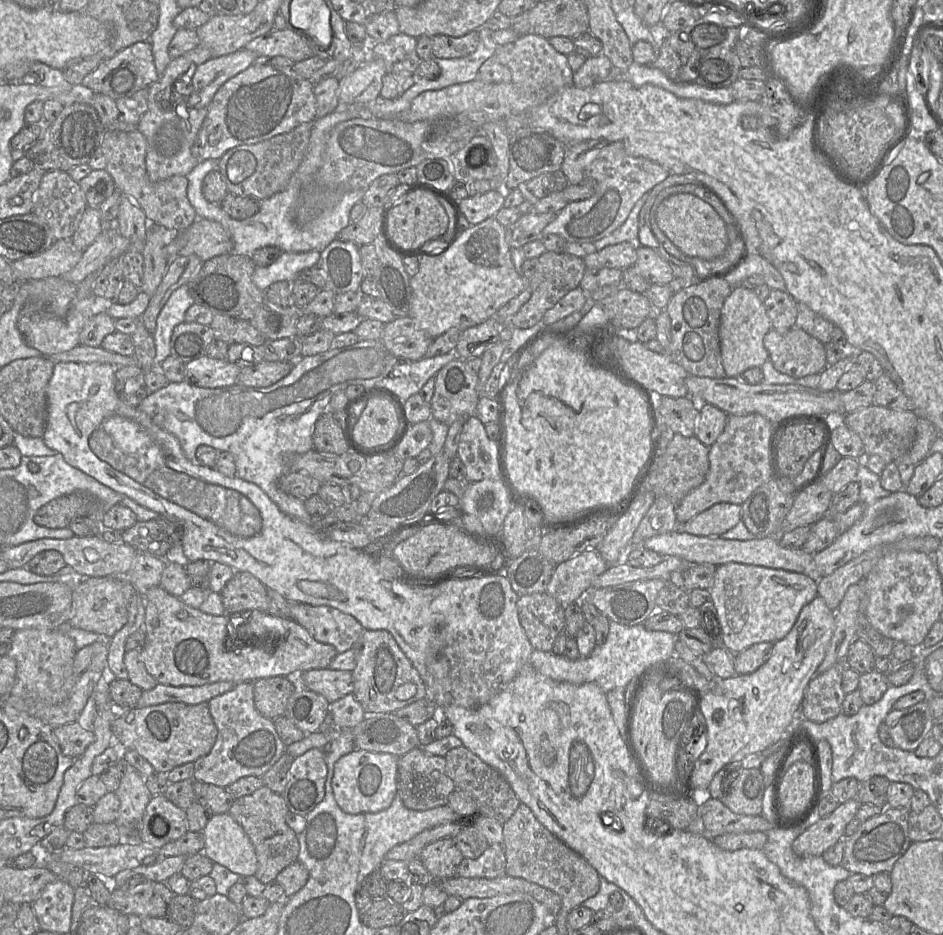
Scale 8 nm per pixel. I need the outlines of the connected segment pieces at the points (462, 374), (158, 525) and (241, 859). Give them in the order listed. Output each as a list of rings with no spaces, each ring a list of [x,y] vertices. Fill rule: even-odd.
[[[457,358],[435,375],[432,397],[432,417],[450,426],[457,419],[476,416],[478,375],[467,368],[465,360]]]
[[[159,515],[148,521],[138,520],[134,526],[121,533],[122,541],[132,546],[138,554],[164,559],[174,544],[181,543],[183,526]]]
[[[228,814],[212,815],[203,830],[202,853],[240,877],[253,876],[257,858],[253,845],[242,827]]]

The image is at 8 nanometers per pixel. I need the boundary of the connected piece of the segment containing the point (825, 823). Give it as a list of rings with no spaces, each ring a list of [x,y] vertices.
[[[857,798],[841,803],[829,816],[818,819],[792,843],[799,857],[821,856],[844,837],[846,825],[855,817],[860,803]]]

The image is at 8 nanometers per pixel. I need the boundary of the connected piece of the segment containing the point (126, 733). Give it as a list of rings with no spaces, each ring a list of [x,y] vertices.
[[[165,703],[145,708],[118,710],[112,722],[114,743],[121,750],[133,750],[142,756],[158,775],[209,754],[217,739],[217,727],[208,703],[187,705]]]

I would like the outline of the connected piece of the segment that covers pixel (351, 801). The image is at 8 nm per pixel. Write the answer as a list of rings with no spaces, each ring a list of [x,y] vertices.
[[[355,749],[334,765],[332,789],[336,803],[348,814],[376,813],[387,809],[397,793],[398,757],[390,753]]]

